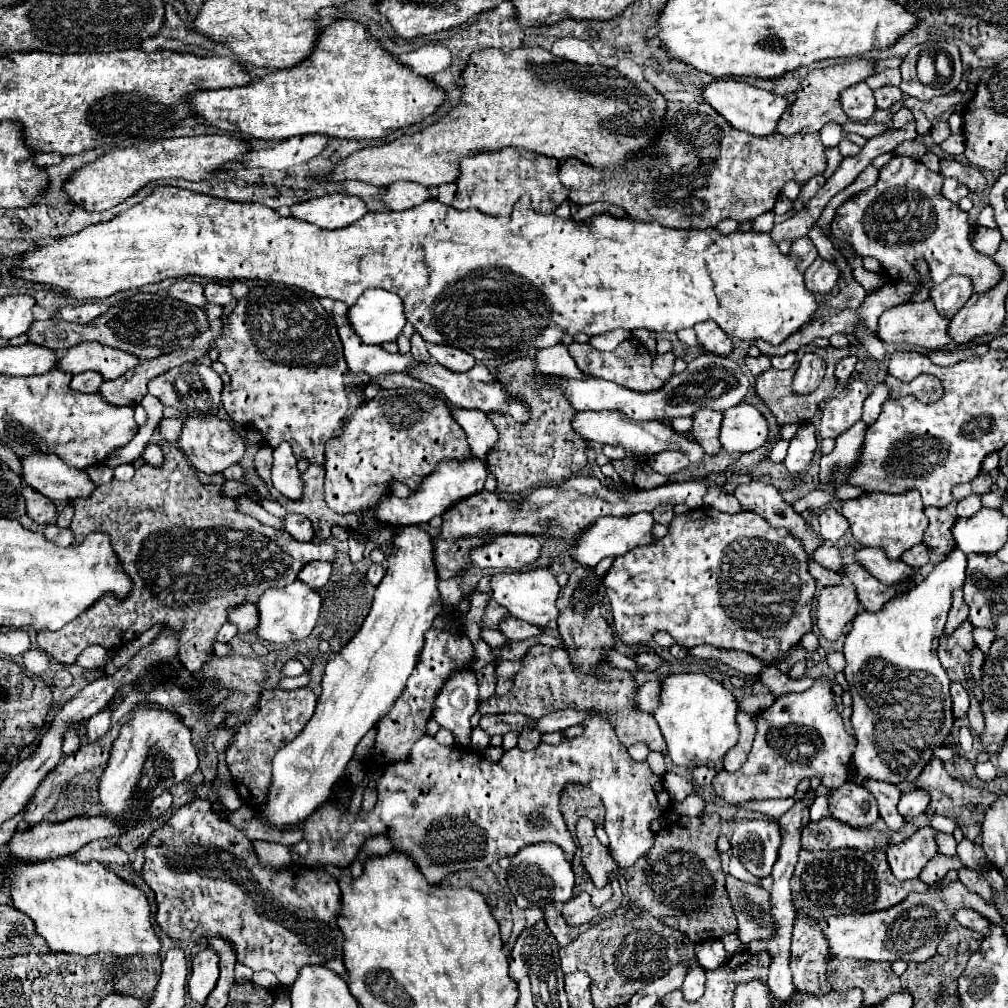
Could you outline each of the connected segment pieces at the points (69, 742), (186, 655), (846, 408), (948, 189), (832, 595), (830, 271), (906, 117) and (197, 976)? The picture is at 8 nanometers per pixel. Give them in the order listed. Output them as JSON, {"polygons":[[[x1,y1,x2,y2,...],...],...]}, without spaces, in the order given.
{"polygons":[[[68,730,68,732,66,732,66,744,64,744,64,748,62,748,64,754,70,756,70,754,74,754,78,748,80,748,80,736,78,736,78,732]],[[164,442,164,466,154,468,144,464,136,470,130,482,108,482,98,486,90,498,74,500,74,518,70,530,74,532,74,544,80,544,90,532,104,532,110,536,114,554,120,566,132,580,132,590,126,598,118,600,114,594,104,594,86,612,74,618,64,628,50,632,38,632,38,646,62,664,72,664,78,654,92,644,108,650,118,650,124,644,136,640,154,624,162,624,168,630,178,632,178,660,192,674,212,656,212,644,222,624,228,620,228,612,244,602,256,604,260,596,270,588,282,588,292,584,298,572,312,560,334,560,334,546,330,542,298,542,286,530,264,526,256,518,240,512,234,498,224,496,220,484,202,484,188,458,176,444]],[[852,380,846,384,846,390,840,390,826,406,820,416,820,438,838,438,862,416,862,404,868,398,870,390,864,380]],[[946,178,944,180,944,186,942,186,942,194,948,198,948,200,952,200,952,202,958,202,960,198,964,198,964,196,968,196,968,188,962,184,962,182,958,182,956,178]],[[828,586,820,590,816,606,816,626,826,640,838,640,842,628,858,614,858,596,852,586]],[[816,258,816,262,806,270,804,276,808,290,812,290,814,294,828,294,836,286,840,270,834,260]],[[902,108,900,112,896,112,894,116,892,116,892,128,902,128,904,124,908,124,908,122,914,122,914,118,912,118,912,114,910,114,910,110,906,110,906,108]],[[206,948,196,954,192,960,192,972,188,978,188,992,194,1002,204,1004,208,994,214,990,218,982,218,954,214,950]]]}

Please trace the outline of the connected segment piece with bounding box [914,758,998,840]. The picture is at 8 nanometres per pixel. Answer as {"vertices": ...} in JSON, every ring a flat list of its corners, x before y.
{"vertices":[[932,758,914,784,916,784,916,788,922,788,922,790,926,790,930,794,930,810,934,814,942,814,942,816,958,820,958,828,964,832,964,838,968,838,968,840,978,838,982,818,984,818,984,810,986,810,986,806,990,806,998,798,996,794,992,794,988,790,972,788,972,786,960,784,954,778,950,778,940,758]]}

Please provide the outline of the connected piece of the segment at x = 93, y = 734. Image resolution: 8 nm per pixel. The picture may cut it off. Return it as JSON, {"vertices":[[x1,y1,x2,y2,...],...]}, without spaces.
{"vertices":[[106,708,88,720,88,724,86,724,88,742,96,742,100,736,104,736,110,730,110,714,112,714,112,710]]}

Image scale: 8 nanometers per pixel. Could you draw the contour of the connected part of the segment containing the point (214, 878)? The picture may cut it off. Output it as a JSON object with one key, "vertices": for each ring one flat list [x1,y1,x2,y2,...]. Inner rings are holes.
{"vertices":[[194,800,194,802,184,804,180,810,176,810,172,814,172,818,150,836,150,840,146,842,144,858,146,860,144,860,144,868,142,868,142,878,152,888,154,896,156,896,156,906,158,906,158,910,156,910,156,922,164,930,164,934,168,938,172,938,172,940,184,940,184,942,200,942,202,938,208,940,208,938,218,936,218,938,222,938,222,940,226,940,226,942,232,944,232,948,236,952,236,960,240,964,250,966,252,970,270,970,270,972,274,972,276,978,278,978,278,982,282,986,292,986,294,980,298,978,300,968,306,966,306,964,310,964,310,966,326,966,328,964,328,968,332,972,336,972,336,974,340,974,340,976,346,978,346,968,344,968,344,958,342,958,342,942,344,942,344,938,342,938,342,932,336,926,336,918,340,914,340,904,342,904,340,902,340,886,338,886,336,878,330,876,324,870,316,870,314,872,314,870,304,868,304,866,290,866,290,872,288,872,288,868,274,870,272,872,270,868,260,866,258,864,258,858,256,858,256,852,252,848,252,842,244,836,242,830,236,830,230,822,220,820,220,816,216,816,212,812,212,802]]}

